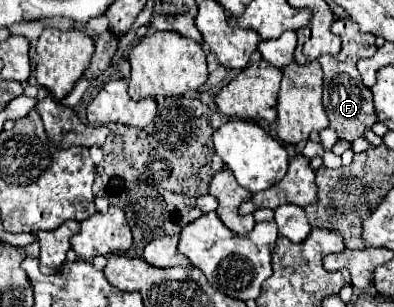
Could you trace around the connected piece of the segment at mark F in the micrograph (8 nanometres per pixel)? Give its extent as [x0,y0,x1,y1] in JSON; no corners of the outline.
[318,17,378,141]

